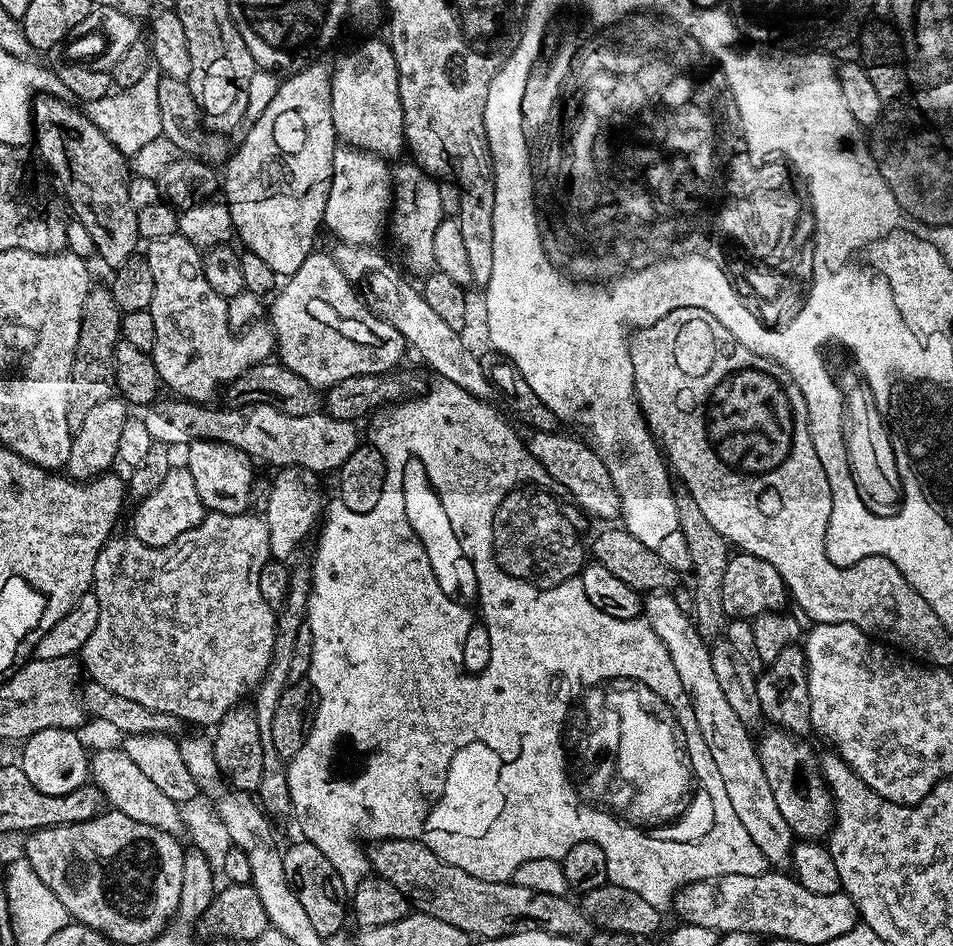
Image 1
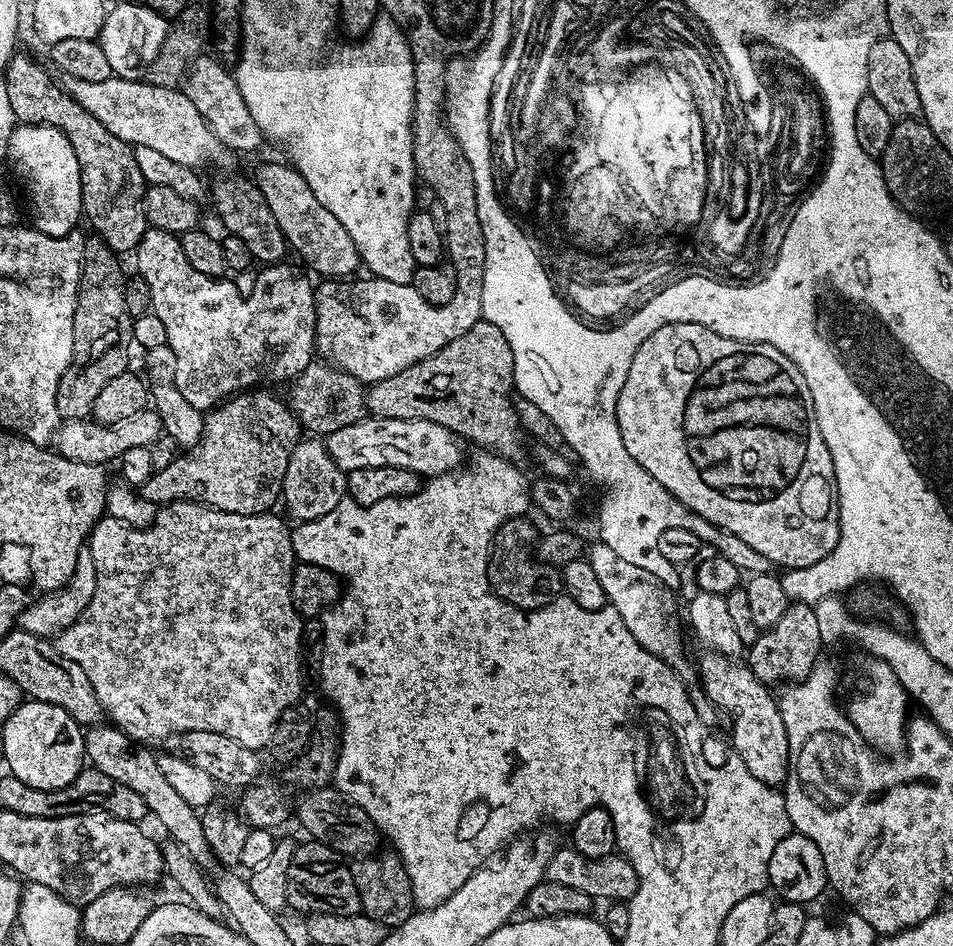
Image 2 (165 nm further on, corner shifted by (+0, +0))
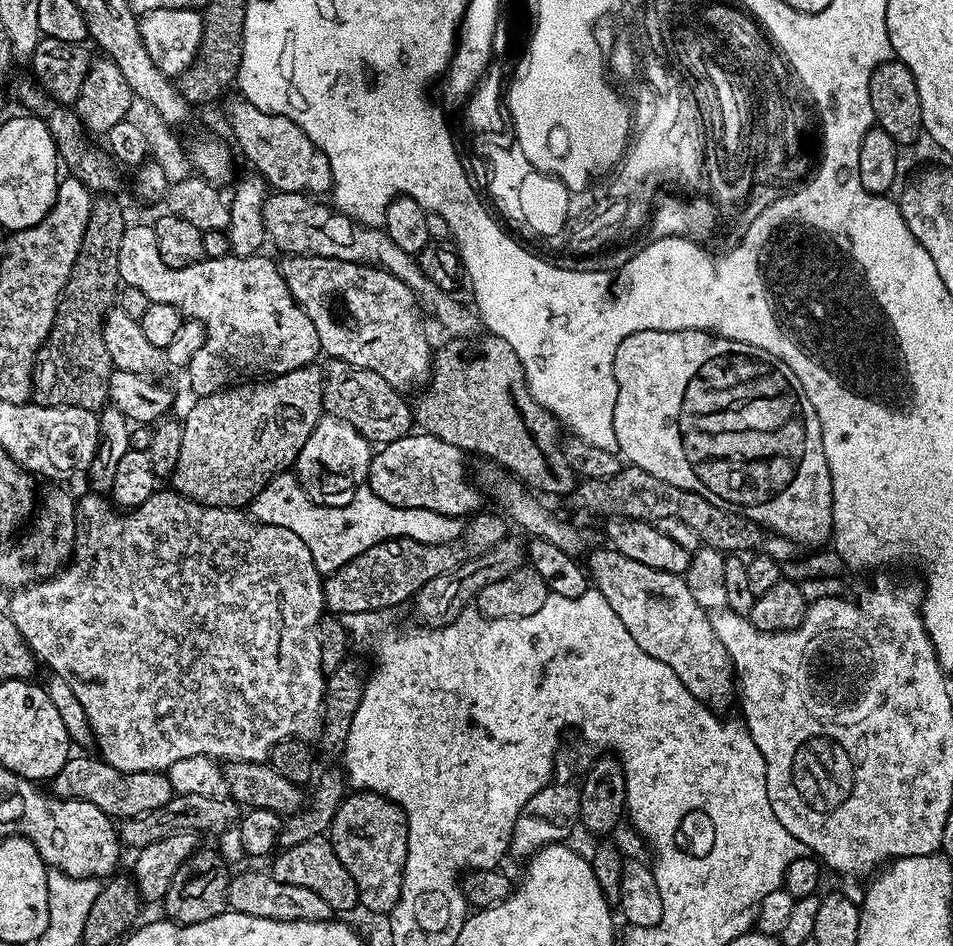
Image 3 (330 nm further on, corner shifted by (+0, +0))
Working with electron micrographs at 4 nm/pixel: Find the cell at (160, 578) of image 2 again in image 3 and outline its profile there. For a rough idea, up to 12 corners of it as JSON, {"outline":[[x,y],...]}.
{"outline":[[157,490],[6,605],[120,772],[324,726],[306,542]]}

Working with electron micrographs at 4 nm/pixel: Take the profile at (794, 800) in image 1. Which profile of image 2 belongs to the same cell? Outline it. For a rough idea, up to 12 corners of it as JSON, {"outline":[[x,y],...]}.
{"outline":[[715,650],[698,684],[732,715],[731,751],[783,785],[788,743],[773,689]]}

